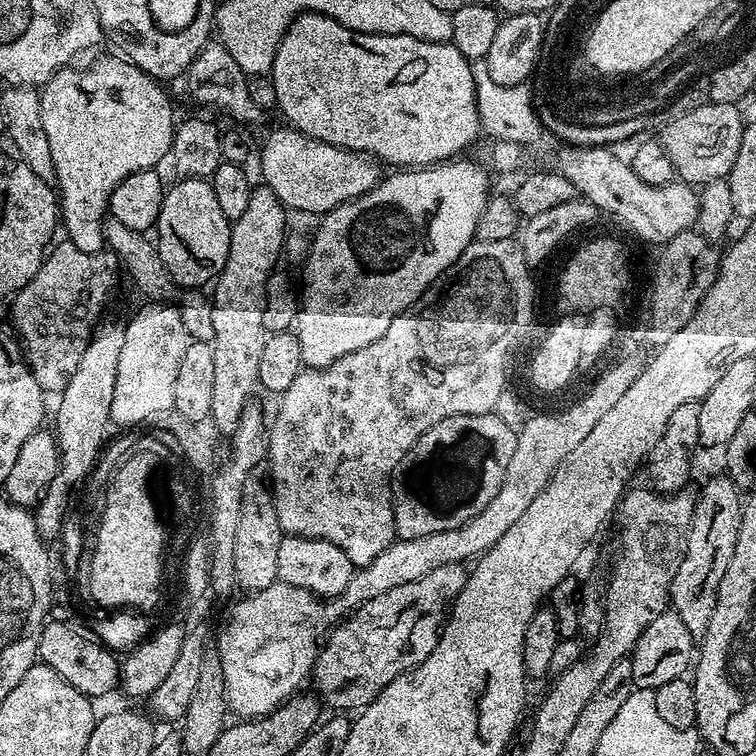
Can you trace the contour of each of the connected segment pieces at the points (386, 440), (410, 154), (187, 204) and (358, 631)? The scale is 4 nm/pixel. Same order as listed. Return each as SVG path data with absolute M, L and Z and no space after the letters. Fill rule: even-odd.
M515 239L498 242L482 242L476 240L469 244L452 267L432 283L401 316L396 316L390 326L386 326L386 334L378 338L378 342L370 342L370 346L362 346L362 350L354 350L354 354L346 354L325 368L305 367L286 390L279 393L276 404L276 417L271 417L266 428L266 468L272 471L270 487L272 502L280 524L280 531L293 536L309 536L326 542L332 542L350 558L356 568L364 568L382 550L386 550L397 539L394 510L392 509L392 489L394 477L400 464L408 456L408 451L430 430L430 426L438 426L451 416L469 416L470 414L486 414L496 407L499 395L506 389L504 382L504 363L508 360L508 351L512 343L520 336L520 331L532 320L532 276L530 266L524 261L524 251Z
M306 12L302 16L297 16L296 21L293 22L290 27L288 27L288 33L280 40L278 50L272 59L272 71L270 73L270 77L273 82L274 91L277 94L277 102L275 107L278 109L278 111L280 110L281 114L284 115L286 119L288 119L285 121L287 121L291 127L295 128L296 131L305 132L310 138L321 140L327 144L333 144L339 148L345 148L351 152L362 152L365 156L373 157L377 161L383 162L385 165L387 165L386 163L396 164L392 166L403 166L405 169L415 170L421 166L431 166L441 162L451 161L453 158L459 157L461 153L463 153L460 152L463 150L463 148L470 147L471 144L475 142L476 135L481 135L482 132L480 127L480 115L476 109L476 73L470 61L465 58L465 56L463 56L462 53L460 53L459 50L456 49L453 44L451 44L451 42L445 42L443 40L419 40L413 36L402 36L399 34L394 36L379 36L378 34L370 34L369 32L357 32L355 28L347 28L346 26L342 26L339 24L339 22L337 22L337 20L332 20L329 16L323 16L317 12Z
M180 178L175 181L177 184L167 189L162 202L162 210L156 219L154 229L154 243L166 270L171 274L172 279L181 288L200 288L204 284L211 285L224 269L226 258L230 254L230 234L232 224L222 214L218 206L218 198L214 198L214 190L211 183L204 178Z
M464 564L438 566L438 570L430 570L426 578L394 586L394 590L386 590L386 594L378 594L378 598L370 598L370 602L349 612L345 619L323 637L316 653L316 664L311 670L311 675L314 680L316 676L315 691L319 699L327 707L329 704L330 707L336 708L332 710L362 709L370 702L374 702L374 698L378 698L378 694L382 694L382 690L386 690L386 686L390 686L394 678L421 664L440 640L440 629L444 626L450 602L455 600L466 586L468 573L469 569Z

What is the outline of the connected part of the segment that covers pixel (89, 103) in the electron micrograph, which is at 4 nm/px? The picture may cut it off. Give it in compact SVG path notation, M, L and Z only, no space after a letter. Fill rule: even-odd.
M104 56L89 68L65 66L39 89L42 130L46 130L46 142L50 144L50 158L56 175L58 220L65 228L67 243L87 252L105 251L104 222L110 194L114 194L116 187L130 178L130 174L155 169L156 163L172 151L172 104L160 89L163 88L161 81L146 75L131 60L117 56Z

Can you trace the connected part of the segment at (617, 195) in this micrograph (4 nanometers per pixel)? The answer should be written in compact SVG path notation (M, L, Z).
M561 147L556 156L555 171L574 185L577 193L588 200L601 213L609 212L616 220L621 220L640 240L649 240L655 246L663 246L678 234L689 231L696 224L696 216L700 213L700 198L693 185L673 182L662 186L650 186L650 182L642 182L638 174L634 174L631 163L627 159L619 160L611 147L607 148L573 148Z

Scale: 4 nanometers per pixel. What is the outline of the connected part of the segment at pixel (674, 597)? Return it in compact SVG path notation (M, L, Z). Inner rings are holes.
M726 474L710 477L698 491L686 550L672 579L670 593L671 611L682 618L686 630L693 638L703 637L706 626L710 626L710 614L714 614L718 586L722 582L722 574L726 574L726 566L730 566L734 542L738 542L741 511L741 493L736 483Z

